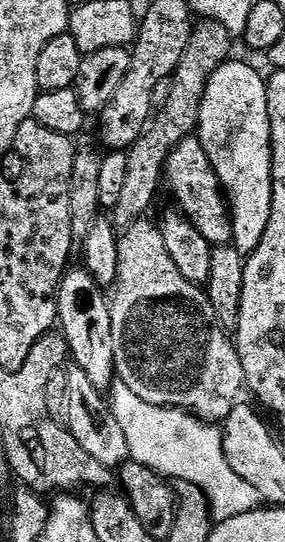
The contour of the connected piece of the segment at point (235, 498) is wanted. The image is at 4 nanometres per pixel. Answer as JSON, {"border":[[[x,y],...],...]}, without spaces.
{"border":[[[119,380],[112,384],[110,405],[118,424],[122,424],[131,461],[146,464],[146,468],[154,468],[154,472],[169,480],[181,478],[190,480],[190,484],[198,484],[198,488],[206,492],[213,519],[225,522],[234,516],[261,509],[262,501],[257,489],[242,480],[228,465],[219,425],[205,422],[187,410],[146,404],[146,400],[134,396],[134,392]]]}

